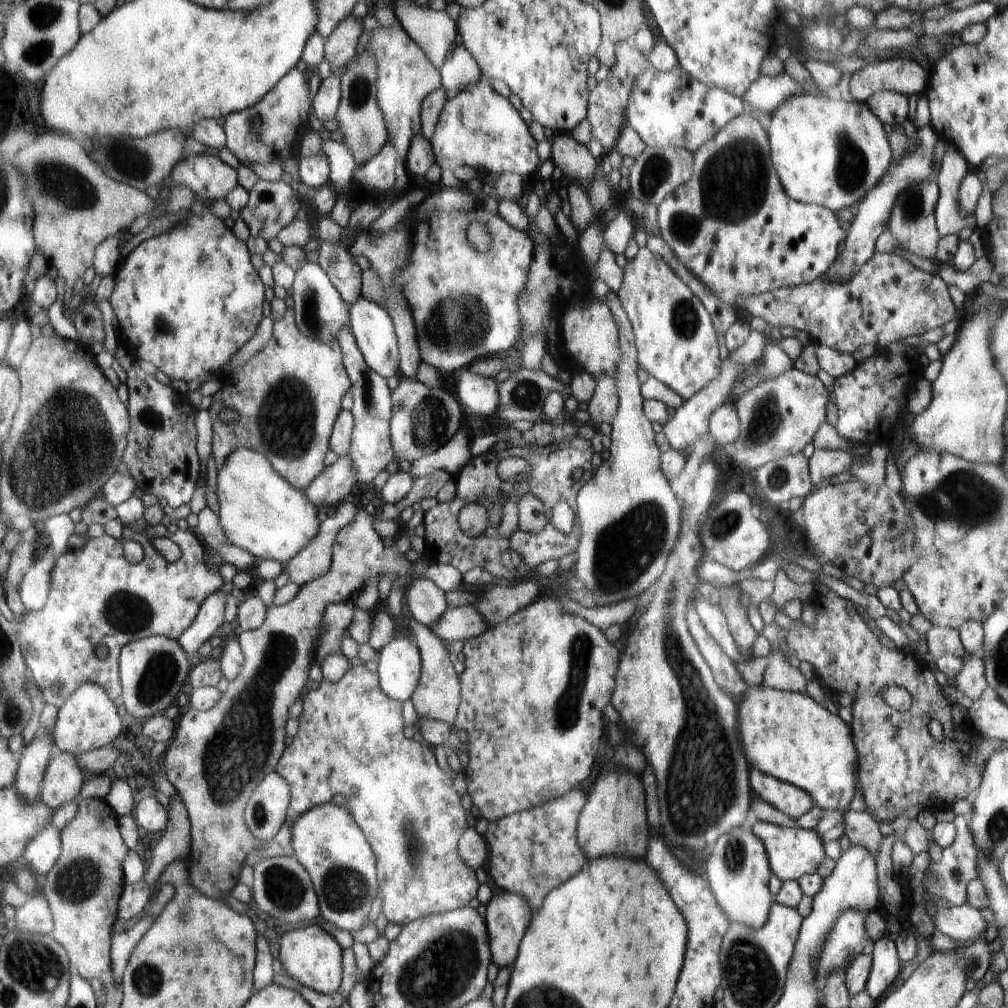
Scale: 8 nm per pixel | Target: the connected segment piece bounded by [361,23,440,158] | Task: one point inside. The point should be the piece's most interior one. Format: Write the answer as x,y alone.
405,76

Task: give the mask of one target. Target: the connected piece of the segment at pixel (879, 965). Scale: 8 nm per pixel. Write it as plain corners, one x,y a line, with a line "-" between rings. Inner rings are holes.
886,936
873,943
873,951
870,954
873,964
869,972
869,980
865,989
877,1002
884,992
893,986
898,978
900,966
897,956
897,947
894,940

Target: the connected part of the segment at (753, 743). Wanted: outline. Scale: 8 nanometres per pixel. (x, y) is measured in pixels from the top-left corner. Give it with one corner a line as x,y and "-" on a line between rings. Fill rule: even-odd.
765,685
748,687
742,696
741,716
744,751
750,762
767,775
801,787
823,809
848,811
856,794
859,752
851,726
830,714
810,696

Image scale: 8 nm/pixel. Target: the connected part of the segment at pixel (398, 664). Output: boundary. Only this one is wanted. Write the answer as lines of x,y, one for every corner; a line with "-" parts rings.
396,635
377,654
382,690
404,702
411,698
421,677
420,651
406,637

